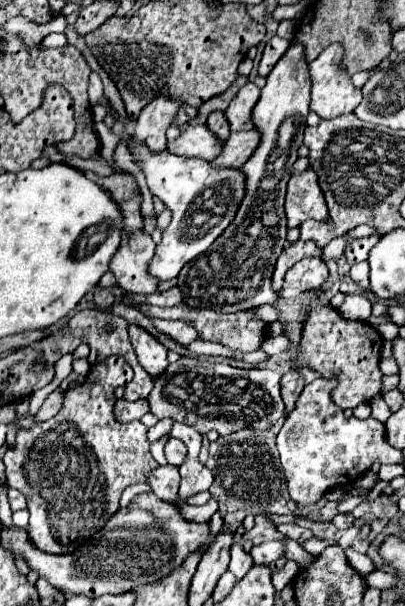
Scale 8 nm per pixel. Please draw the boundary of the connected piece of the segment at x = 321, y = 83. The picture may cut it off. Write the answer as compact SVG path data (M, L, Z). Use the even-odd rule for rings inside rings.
M330 44L326 50L322 50L322 54L314 62L310 62L310 76L312 76L310 110L314 110L320 118L336 118L342 114L350 114L362 100L362 88L356 88L350 82L348 72L344 72L342 68L342 56L344 56L344 46Z

